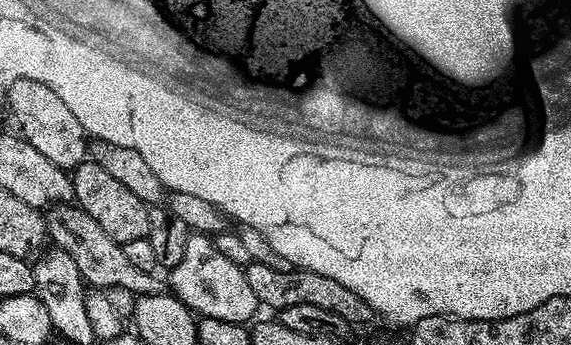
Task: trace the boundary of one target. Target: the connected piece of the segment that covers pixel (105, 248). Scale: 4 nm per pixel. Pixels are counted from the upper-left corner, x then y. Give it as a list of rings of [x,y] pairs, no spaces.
[[[77,204],[51,206],[45,219],[49,241],[76,260],[82,278],[89,287],[99,291],[122,288],[135,296],[163,293],[163,279],[161,282],[157,273],[140,272],[140,268],[125,258],[122,243],[112,240],[112,236],[108,236],[108,232],[104,232],[104,228],[100,228],[100,224],[96,224],[96,220],[92,220],[92,216],[88,216],[88,212],[84,212]]]

